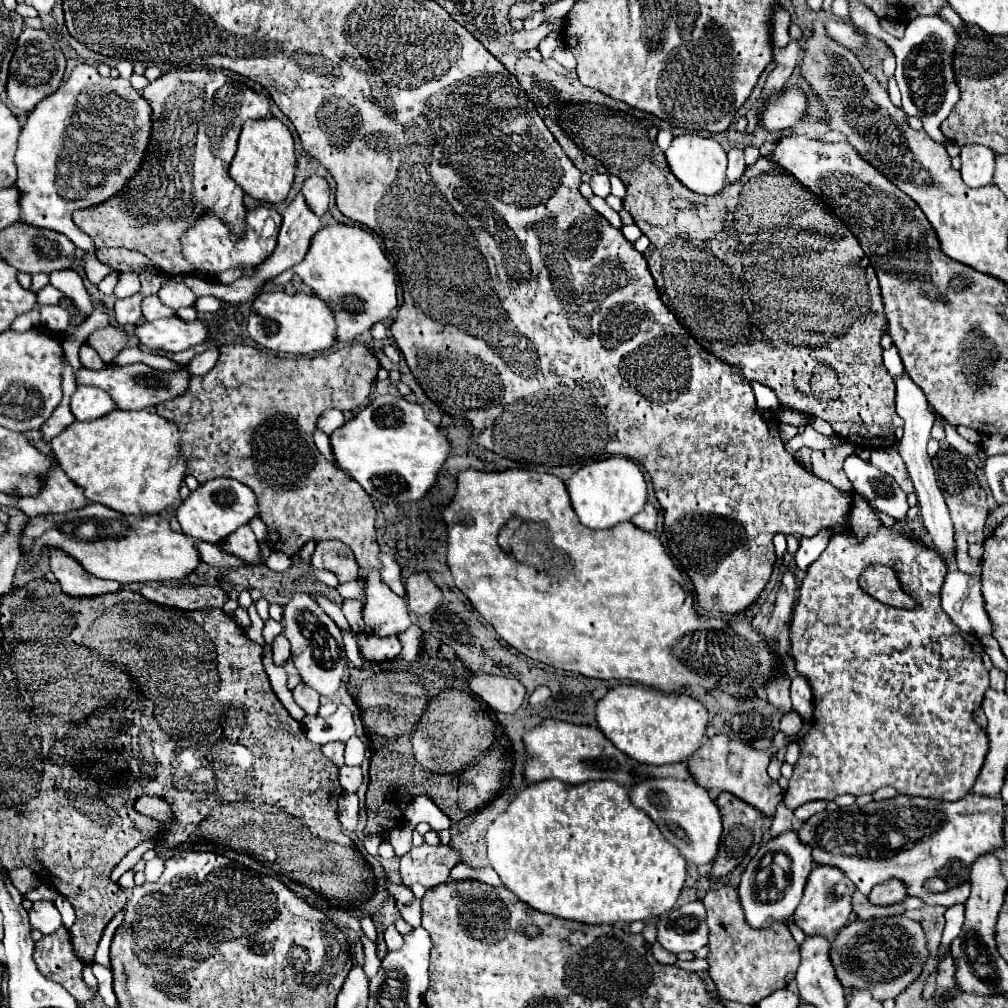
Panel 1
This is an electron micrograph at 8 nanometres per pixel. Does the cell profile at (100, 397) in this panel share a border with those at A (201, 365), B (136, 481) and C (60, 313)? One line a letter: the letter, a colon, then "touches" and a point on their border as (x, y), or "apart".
A: apart
B: touches (96, 418)
C: apart

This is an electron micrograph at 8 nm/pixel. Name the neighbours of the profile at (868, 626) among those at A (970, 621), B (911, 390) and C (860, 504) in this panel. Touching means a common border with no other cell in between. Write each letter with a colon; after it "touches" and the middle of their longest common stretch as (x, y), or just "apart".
A: touches (947, 613)
B: touches (938, 552)
C: touches (865, 535)

